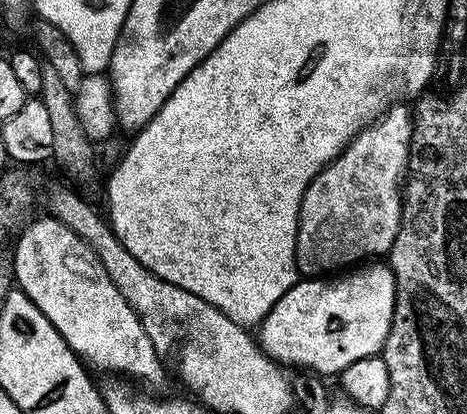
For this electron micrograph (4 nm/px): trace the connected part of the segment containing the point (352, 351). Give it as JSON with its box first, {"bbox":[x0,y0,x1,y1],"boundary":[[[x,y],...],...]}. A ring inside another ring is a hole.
{"bbox":[260,263,396,375],"boundary":[[[368,263],[363,267],[353,268],[356,269],[353,273],[348,273],[345,277],[332,277],[329,281],[297,280],[260,322],[260,348],[281,366],[301,365],[302,368],[313,369],[316,373],[332,375],[339,375],[346,367],[350,367],[350,363],[358,363],[358,359],[377,356],[386,343],[396,310],[396,276],[392,273],[391,264],[376,264],[380,263]]]}

